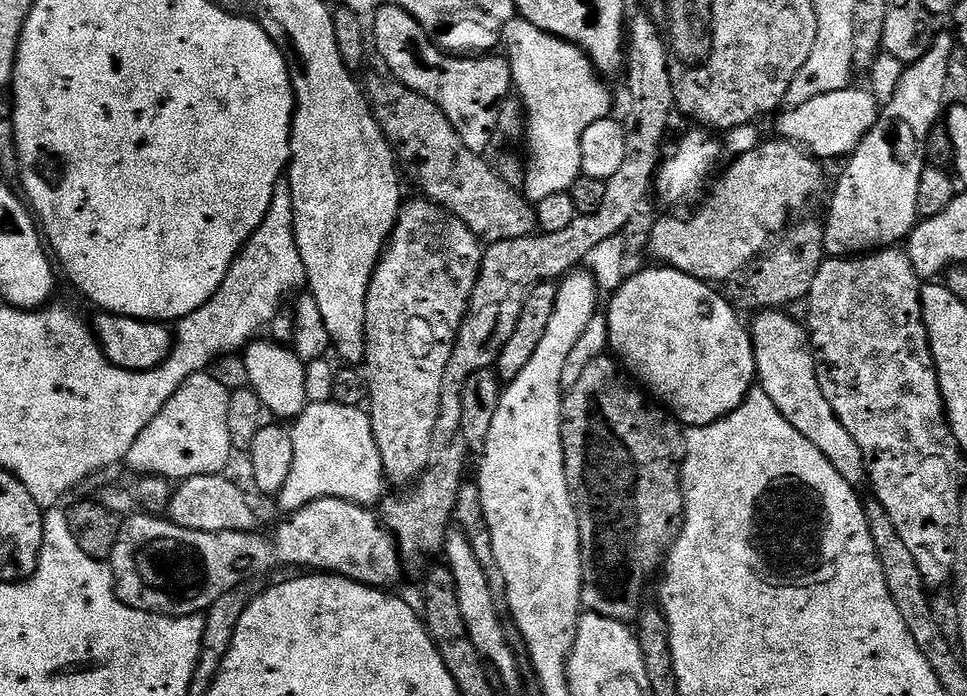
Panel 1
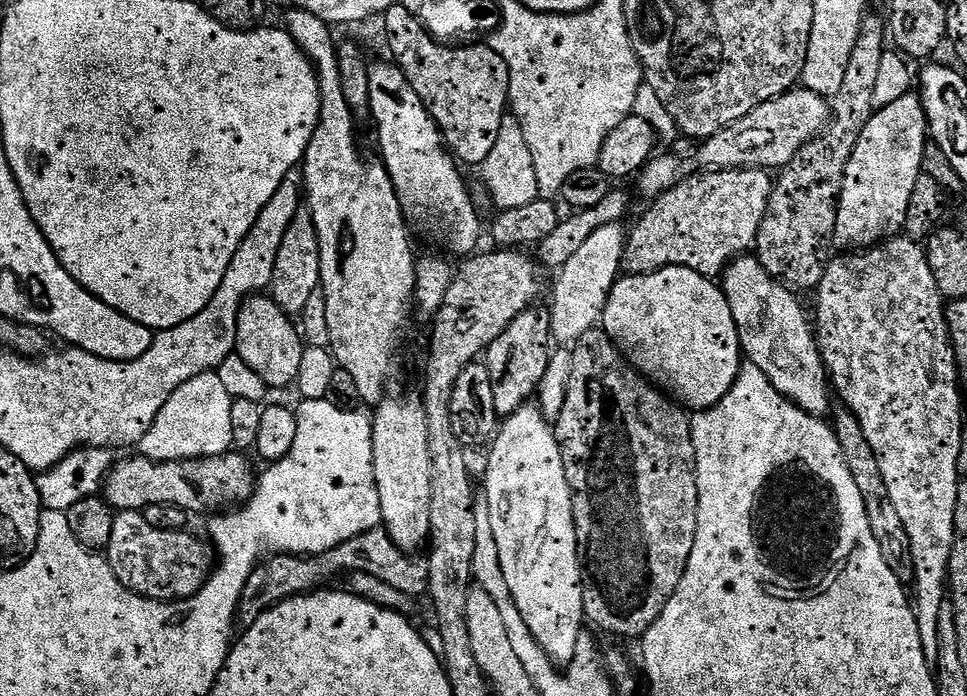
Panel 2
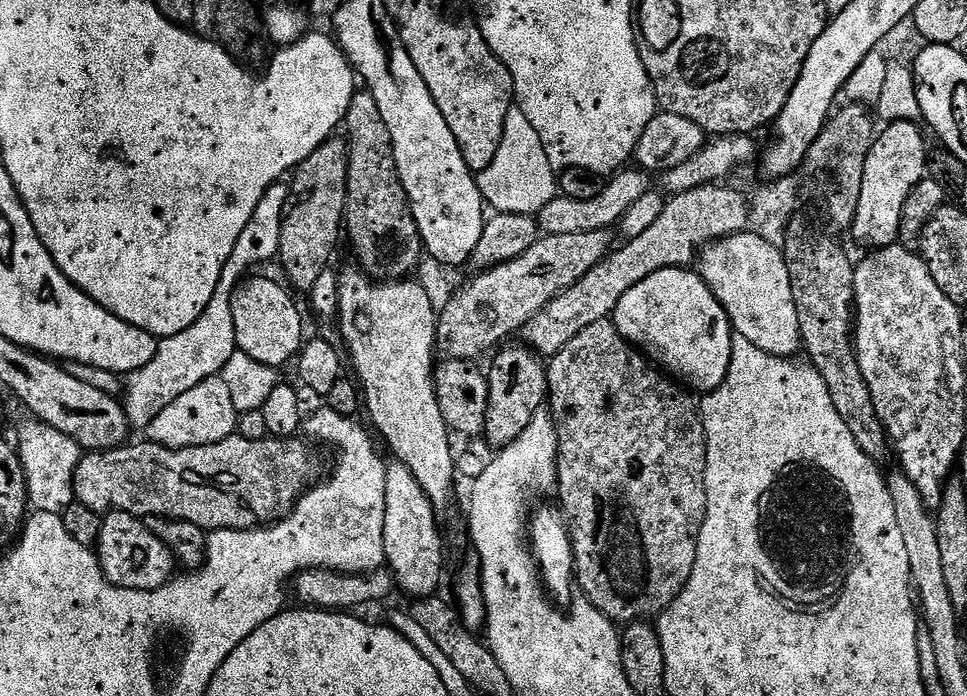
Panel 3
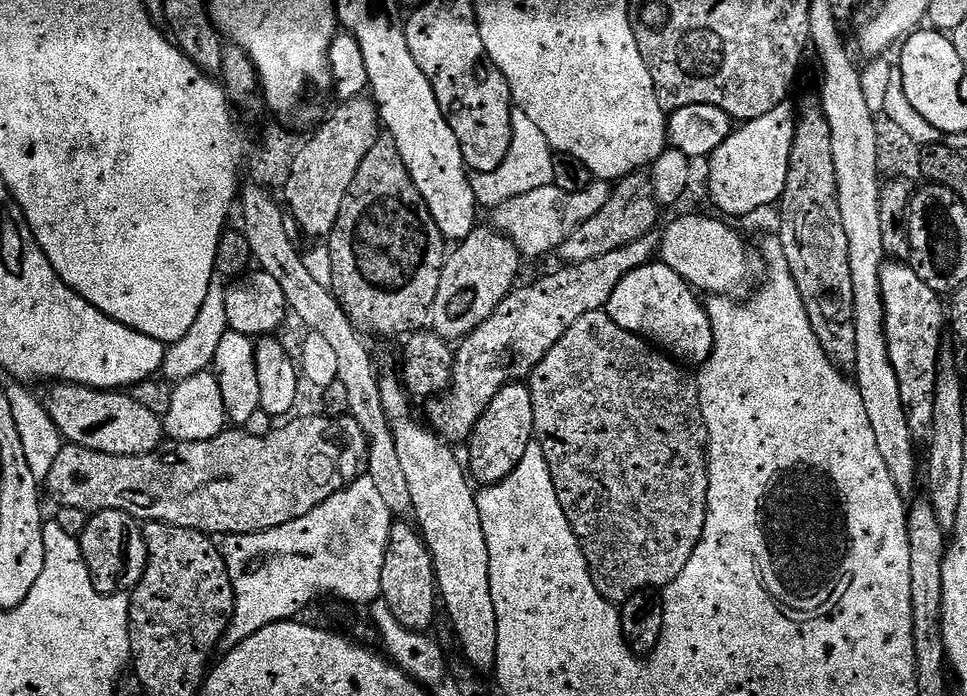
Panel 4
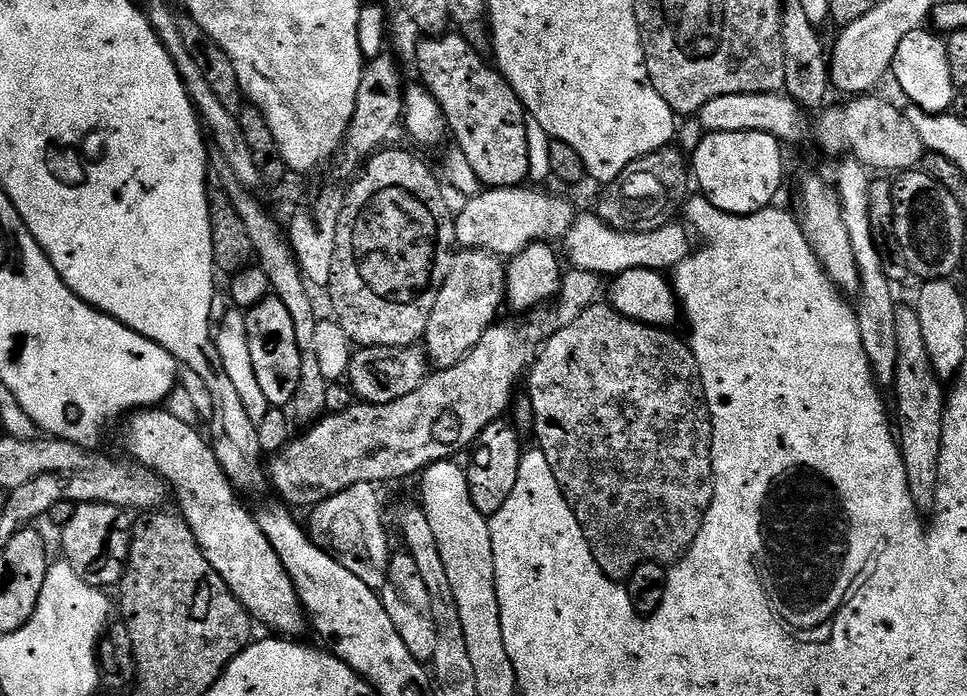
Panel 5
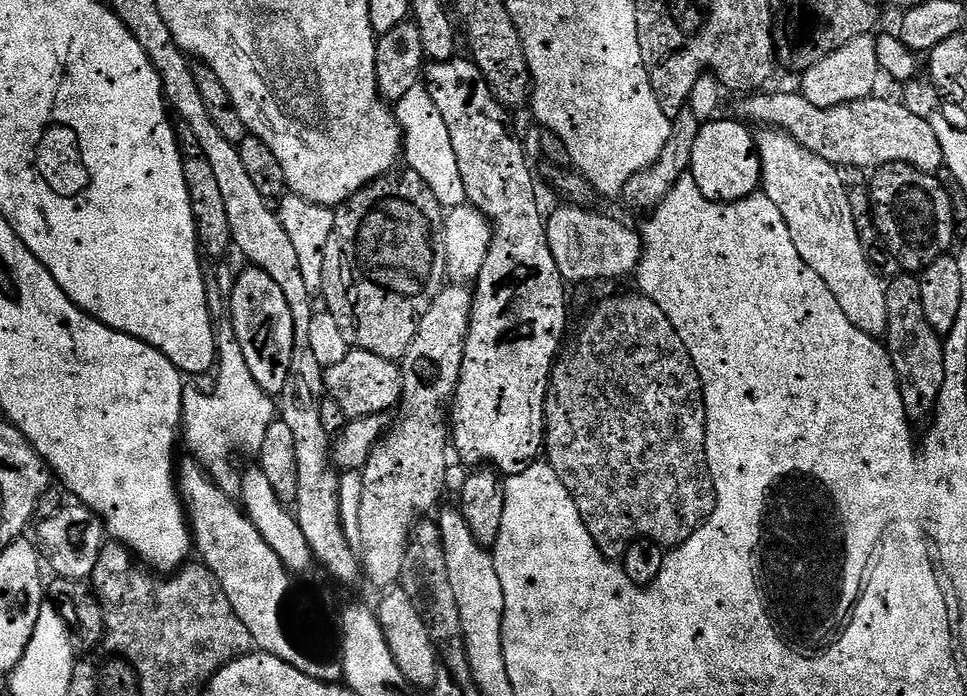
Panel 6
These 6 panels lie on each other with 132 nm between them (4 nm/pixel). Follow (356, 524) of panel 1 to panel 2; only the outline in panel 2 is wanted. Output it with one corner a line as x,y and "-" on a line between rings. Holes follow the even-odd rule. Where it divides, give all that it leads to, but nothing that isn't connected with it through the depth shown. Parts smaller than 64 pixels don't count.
116,512
106,547
108,565
124,588
145,596
147,600
187,600
202,590
214,567
209,545
205,541
204,545
190,533
188,530
158,528
146,522
139,512

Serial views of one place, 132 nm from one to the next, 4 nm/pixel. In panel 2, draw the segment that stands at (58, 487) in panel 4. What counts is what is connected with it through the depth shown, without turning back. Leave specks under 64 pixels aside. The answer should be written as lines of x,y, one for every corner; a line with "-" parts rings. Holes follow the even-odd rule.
229,450
224,455
208,459
152,461
141,454
129,460
117,459
108,473
102,489
103,499
116,512
139,512
155,504
183,508
189,514
208,512
211,508
224,510
227,504
240,506
252,499
258,483
247,455

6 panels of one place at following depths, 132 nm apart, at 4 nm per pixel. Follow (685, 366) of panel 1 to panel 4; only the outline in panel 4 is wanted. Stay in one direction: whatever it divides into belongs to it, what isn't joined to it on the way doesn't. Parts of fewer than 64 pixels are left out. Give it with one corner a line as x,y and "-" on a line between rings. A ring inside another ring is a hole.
649,262
626,274
622,282
618,282
614,294
610,294
606,311
615,324
622,326
622,330
642,337
649,344
667,353
671,359
685,365
702,366
712,353
714,334
708,309
702,300
700,304
699,298
701,299
692,285
674,274
670,266

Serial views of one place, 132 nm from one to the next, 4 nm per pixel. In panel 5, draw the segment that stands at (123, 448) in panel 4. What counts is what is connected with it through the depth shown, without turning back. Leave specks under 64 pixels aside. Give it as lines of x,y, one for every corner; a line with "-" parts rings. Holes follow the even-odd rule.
137,410
131,413
127,420
128,425
124,428
124,448
132,455
129,457
141,468
148,468
151,472
156,473
170,489
174,500
176,496
176,504
180,507
179,515
186,522
186,526
190,526
201,554
206,558
206,562
210,562
210,566
214,566
218,578
222,578
222,582
226,582
226,586
232,591
234,598
238,598
238,602
246,609
249,617
257,625
265,624
266,627
273,628
276,631
273,633
279,634
281,637
303,637
303,632
307,633
310,625
298,594
294,590
290,578
284,573
284,567
278,554
270,546
266,534
262,534
255,515
244,509
237,489
232,487
228,476
222,470
205,433
203,431
200,433
196,429
198,427
195,423
187,424
167,410

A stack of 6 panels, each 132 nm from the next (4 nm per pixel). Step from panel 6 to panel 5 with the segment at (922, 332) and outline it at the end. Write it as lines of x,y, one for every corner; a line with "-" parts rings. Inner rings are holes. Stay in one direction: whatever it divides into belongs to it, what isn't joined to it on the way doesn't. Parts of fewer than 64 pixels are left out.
897,307
894,331
898,336
898,362
896,363
896,408
900,411
898,420
898,443
902,462
906,466
906,478
910,498
917,512
928,514
935,509
938,494
938,458
942,450
944,433
944,406
946,391
930,366
926,354
926,342
922,339
922,326
918,322
915,307

